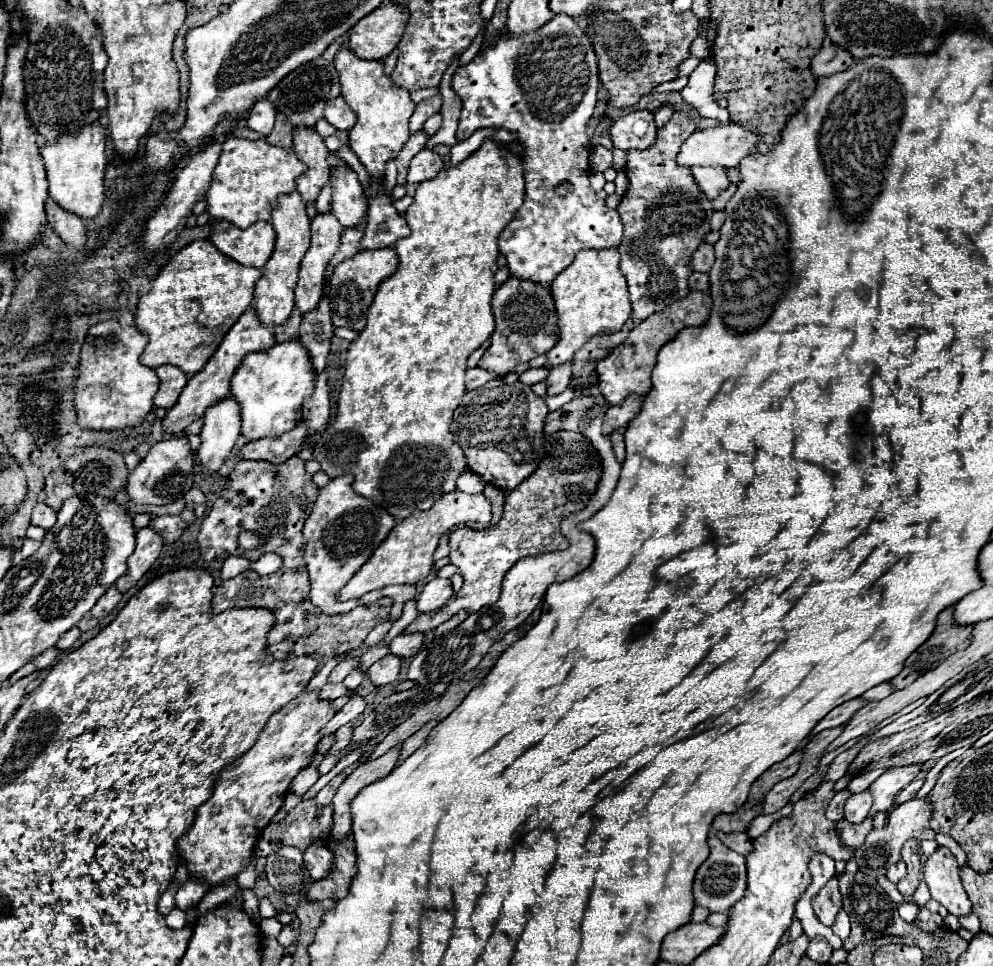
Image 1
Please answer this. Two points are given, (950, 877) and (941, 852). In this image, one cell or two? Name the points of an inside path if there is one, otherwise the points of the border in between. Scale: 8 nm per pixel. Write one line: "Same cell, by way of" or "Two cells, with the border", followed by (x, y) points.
Same cell, by way of (941, 870)

